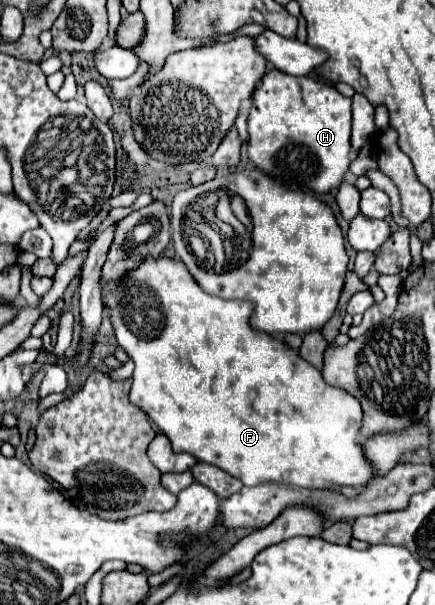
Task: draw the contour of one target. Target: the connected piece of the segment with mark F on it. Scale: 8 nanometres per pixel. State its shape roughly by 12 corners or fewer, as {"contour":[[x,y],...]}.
{"contour":[[144,259],[130,401],[246,487],[366,485],[362,409],[252,303]]}

